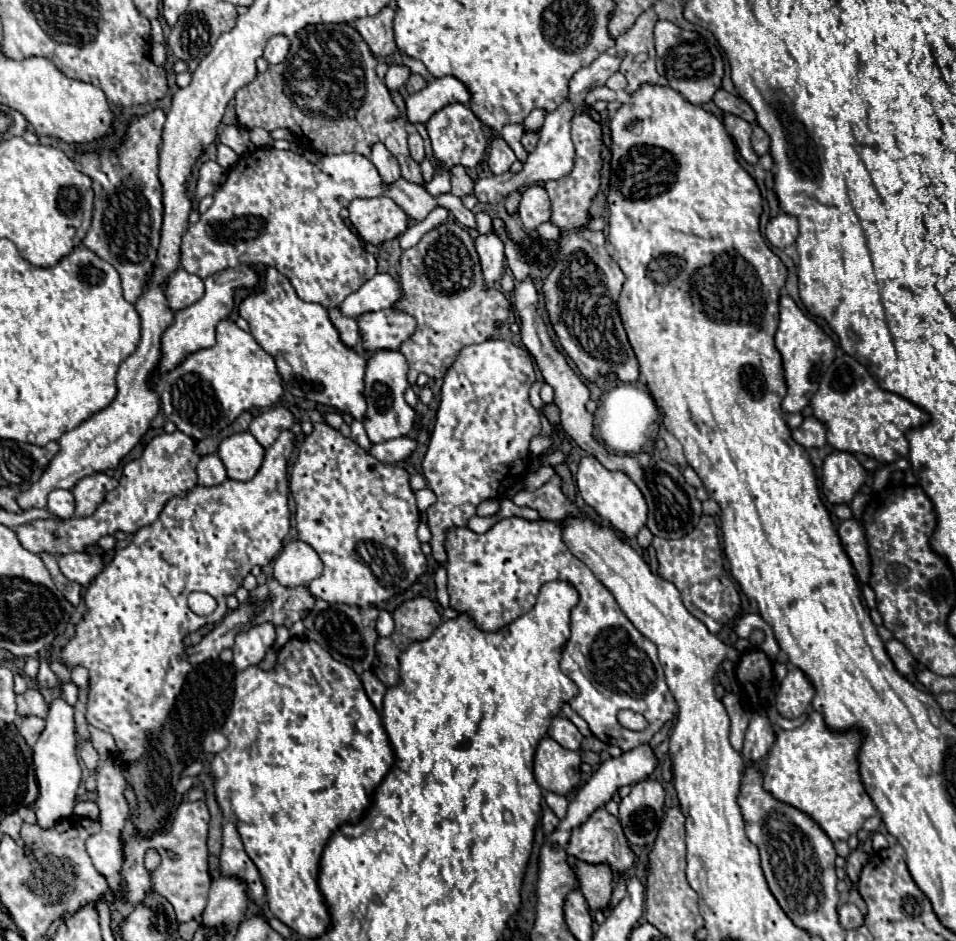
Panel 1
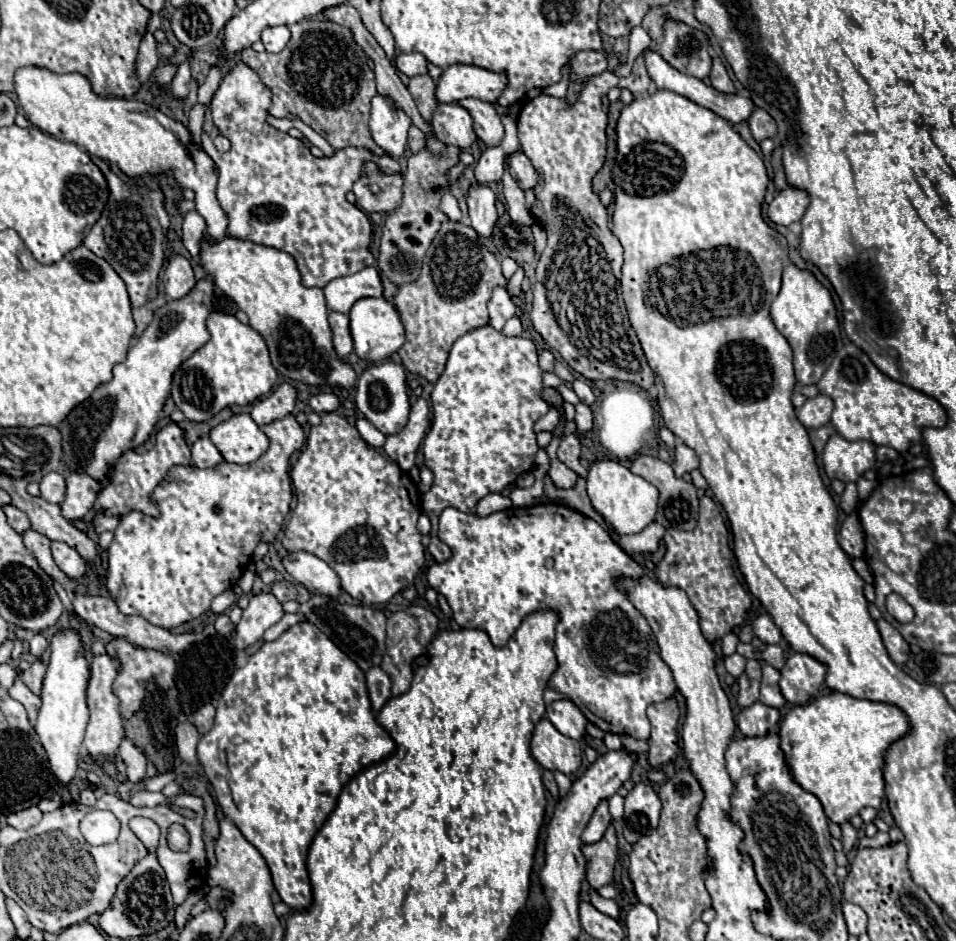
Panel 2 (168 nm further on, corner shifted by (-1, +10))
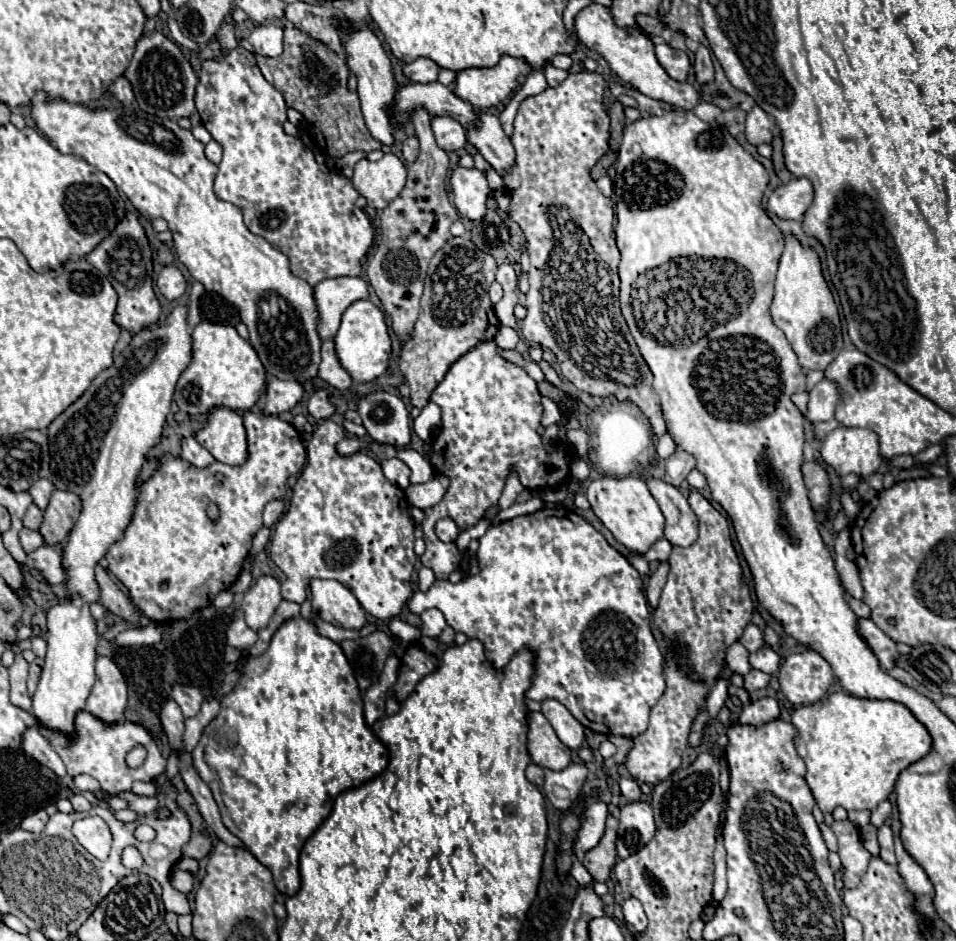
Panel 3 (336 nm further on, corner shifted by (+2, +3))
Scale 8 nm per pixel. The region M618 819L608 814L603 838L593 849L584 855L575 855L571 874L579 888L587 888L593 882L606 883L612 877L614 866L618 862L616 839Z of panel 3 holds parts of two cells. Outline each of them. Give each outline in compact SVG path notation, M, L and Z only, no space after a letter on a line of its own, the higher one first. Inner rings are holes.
M608 814L603 838L593 849L579 855L580 862L594 882L606 883L613 875L614 866L619 860L616 850L617 830L618 819Z
M577 854L574 856L570 876L575 878L579 888L587 888L588 884L592 884L594 882L593 877L591 877L587 868L583 867L583 864L580 862L579 855Z

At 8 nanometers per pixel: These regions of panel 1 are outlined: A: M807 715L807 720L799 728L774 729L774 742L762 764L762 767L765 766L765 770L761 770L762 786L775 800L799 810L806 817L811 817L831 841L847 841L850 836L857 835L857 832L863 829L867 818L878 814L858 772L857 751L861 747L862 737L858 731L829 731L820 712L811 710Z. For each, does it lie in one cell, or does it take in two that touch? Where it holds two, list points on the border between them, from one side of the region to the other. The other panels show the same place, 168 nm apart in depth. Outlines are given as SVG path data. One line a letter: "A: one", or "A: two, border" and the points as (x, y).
A: one

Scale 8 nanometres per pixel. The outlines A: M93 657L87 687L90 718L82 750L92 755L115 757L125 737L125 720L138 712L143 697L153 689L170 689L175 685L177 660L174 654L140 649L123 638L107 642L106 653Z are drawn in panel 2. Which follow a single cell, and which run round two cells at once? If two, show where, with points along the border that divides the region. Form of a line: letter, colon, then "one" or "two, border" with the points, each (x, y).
A: two, border (106, 653), (114, 656), (120, 664), (112, 690), (125, 719)

